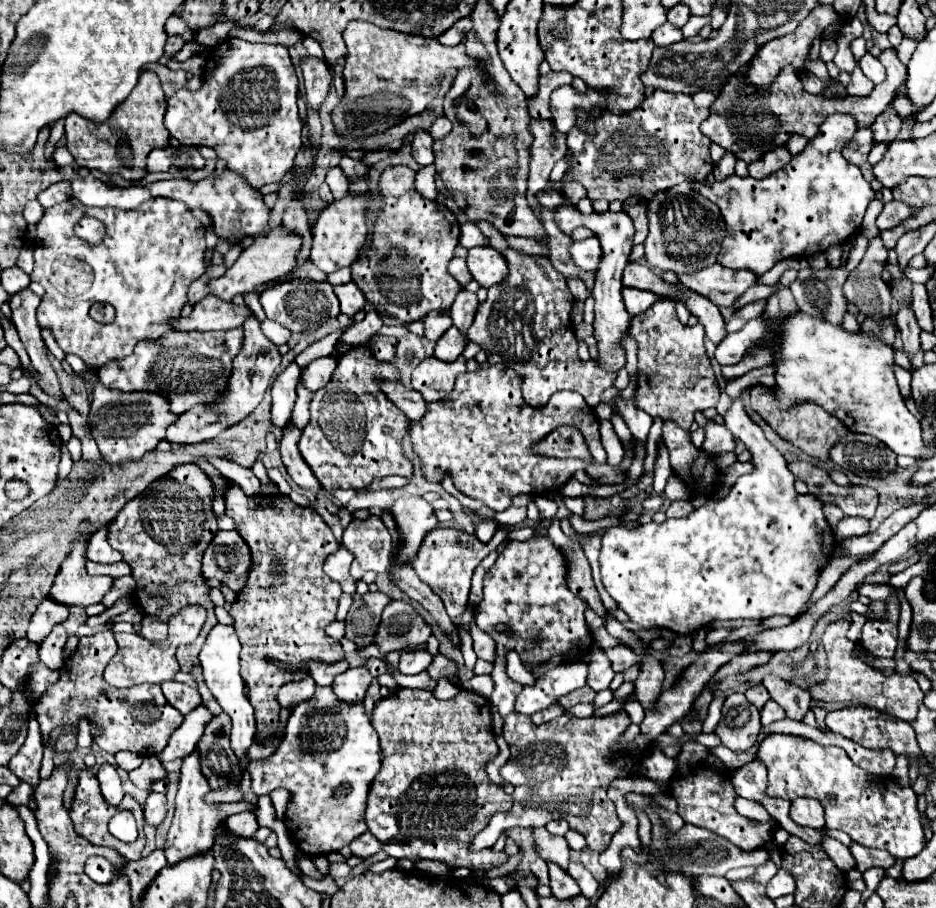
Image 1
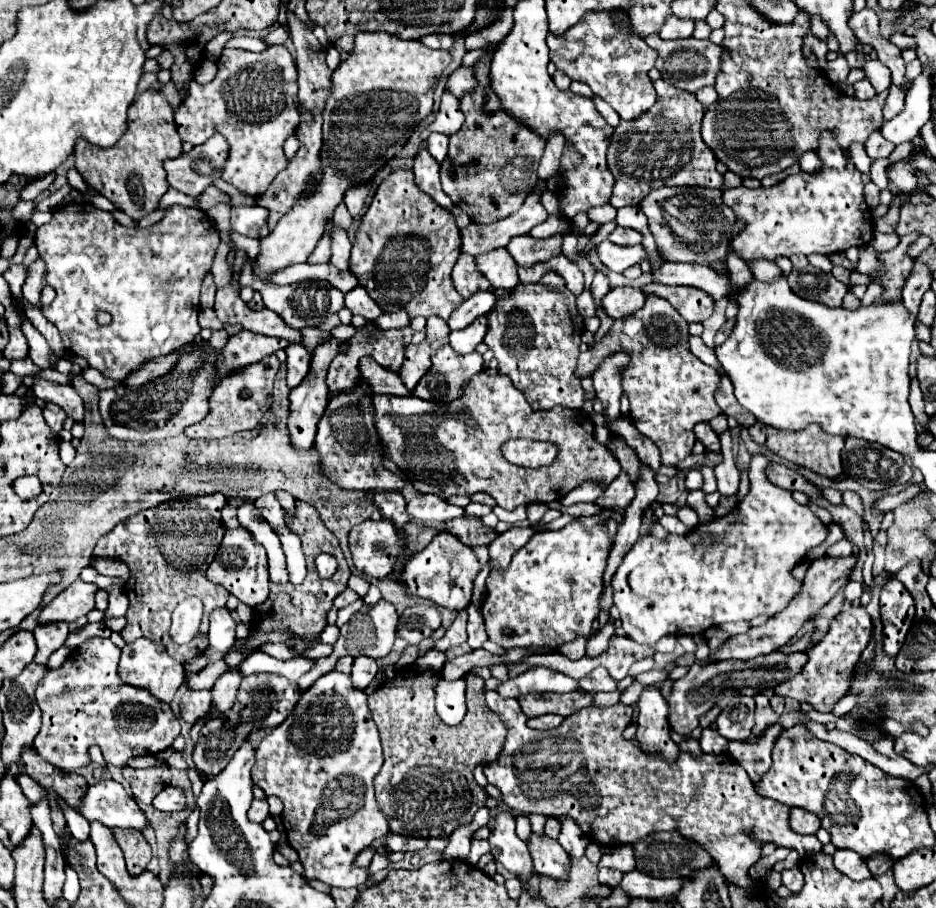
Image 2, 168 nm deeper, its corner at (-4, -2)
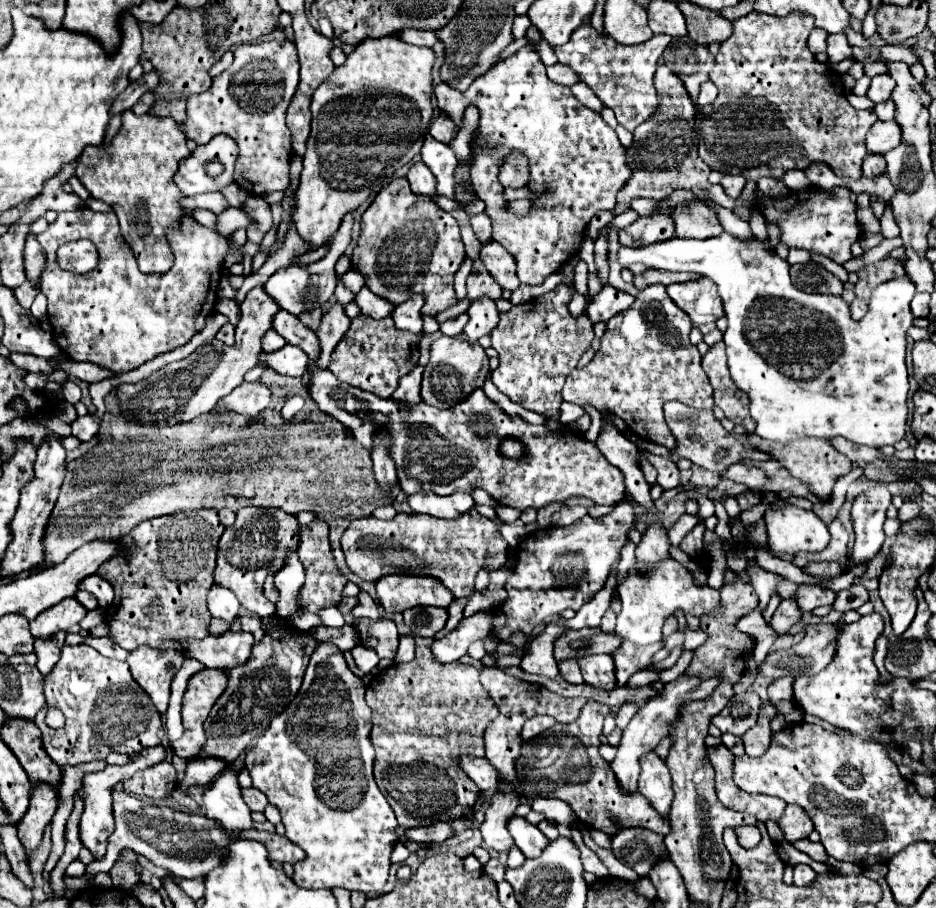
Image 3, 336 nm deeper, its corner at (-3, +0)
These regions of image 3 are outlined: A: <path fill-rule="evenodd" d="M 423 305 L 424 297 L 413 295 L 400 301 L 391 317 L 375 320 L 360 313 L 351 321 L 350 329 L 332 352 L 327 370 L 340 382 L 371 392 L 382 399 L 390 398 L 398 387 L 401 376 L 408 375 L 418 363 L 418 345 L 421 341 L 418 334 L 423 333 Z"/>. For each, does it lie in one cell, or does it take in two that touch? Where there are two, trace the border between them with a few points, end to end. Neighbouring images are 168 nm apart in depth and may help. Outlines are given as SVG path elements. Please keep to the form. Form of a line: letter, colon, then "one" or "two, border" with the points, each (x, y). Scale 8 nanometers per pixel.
A: two, border (391, 317), (391, 320), (398, 328), (417, 334)

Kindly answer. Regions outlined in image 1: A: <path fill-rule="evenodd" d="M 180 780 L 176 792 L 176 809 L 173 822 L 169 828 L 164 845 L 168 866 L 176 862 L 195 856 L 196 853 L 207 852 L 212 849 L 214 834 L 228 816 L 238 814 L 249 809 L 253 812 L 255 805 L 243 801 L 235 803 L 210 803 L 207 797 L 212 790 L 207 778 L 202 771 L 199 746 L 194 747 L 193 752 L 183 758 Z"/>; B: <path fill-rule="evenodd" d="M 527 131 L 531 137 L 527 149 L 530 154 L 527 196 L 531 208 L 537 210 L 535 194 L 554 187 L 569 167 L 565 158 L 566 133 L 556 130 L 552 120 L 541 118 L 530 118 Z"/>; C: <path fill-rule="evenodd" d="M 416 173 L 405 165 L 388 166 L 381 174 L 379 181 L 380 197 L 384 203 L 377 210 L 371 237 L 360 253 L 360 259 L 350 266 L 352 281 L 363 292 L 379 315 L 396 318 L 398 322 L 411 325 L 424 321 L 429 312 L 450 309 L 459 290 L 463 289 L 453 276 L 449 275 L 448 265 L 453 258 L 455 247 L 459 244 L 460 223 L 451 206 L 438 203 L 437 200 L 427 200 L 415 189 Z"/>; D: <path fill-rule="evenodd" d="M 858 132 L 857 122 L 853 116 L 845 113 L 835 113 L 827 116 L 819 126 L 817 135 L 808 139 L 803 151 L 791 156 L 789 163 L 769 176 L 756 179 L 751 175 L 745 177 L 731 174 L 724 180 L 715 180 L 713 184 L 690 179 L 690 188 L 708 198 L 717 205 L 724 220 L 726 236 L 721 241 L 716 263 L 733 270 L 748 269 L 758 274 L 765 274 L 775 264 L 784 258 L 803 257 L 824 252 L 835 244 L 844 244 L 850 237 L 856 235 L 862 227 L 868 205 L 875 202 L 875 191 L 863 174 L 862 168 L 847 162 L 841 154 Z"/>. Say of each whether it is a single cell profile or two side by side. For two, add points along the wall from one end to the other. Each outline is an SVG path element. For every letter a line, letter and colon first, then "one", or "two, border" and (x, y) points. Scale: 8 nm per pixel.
A: one
B: two, border (564, 157), (553, 166), (549, 174), (548, 179), (551, 185)
C: one
D: one

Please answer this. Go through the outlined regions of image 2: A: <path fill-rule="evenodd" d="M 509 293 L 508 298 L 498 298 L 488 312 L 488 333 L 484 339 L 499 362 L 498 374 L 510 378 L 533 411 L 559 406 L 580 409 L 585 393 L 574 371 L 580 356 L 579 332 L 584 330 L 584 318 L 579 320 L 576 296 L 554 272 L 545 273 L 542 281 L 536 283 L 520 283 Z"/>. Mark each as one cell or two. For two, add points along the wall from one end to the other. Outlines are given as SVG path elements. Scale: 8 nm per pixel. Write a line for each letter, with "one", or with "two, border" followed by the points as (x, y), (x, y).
A: one

